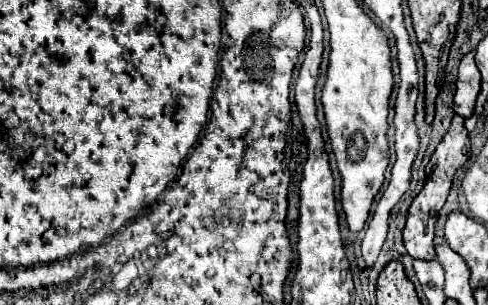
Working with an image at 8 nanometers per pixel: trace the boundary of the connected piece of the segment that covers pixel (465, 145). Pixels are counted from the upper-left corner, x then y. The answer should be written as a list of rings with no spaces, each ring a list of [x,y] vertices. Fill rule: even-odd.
[[[453,116],[451,120],[451,128],[447,130],[447,134],[443,136],[443,140],[439,142],[439,146],[435,148],[429,164],[427,164],[427,180],[423,190],[417,194],[417,198],[413,200],[413,204],[409,206],[409,214],[407,214],[407,224],[403,228],[403,242],[407,248],[407,254],[411,258],[419,258],[419,260],[433,260],[435,258],[435,248],[433,248],[433,228],[439,216],[439,210],[443,208],[455,170],[459,166],[463,166],[471,156],[469,150],[469,136],[467,130],[463,126],[463,118],[461,116]]]

